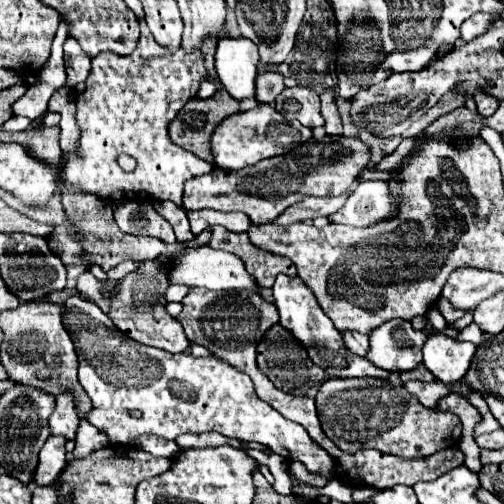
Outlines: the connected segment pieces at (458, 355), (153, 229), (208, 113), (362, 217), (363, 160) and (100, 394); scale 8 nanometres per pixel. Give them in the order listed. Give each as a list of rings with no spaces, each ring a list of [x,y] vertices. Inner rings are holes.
[[[431,333],[423,345],[423,365],[437,381],[453,383],[463,379],[469,369],[475,345],[453,339],[445,333]]]
[[[123,201],[115,207],[115,221],[123,233],[131,235],[149,235],[157,237],[165,243],[175,243],[173,229],[169,221],[165,221],[149,201]]]
[[[217,91],[211,99],[191,99],[169,125],[169,137],[179,147],[195,153],[205,161],[213,161],[209,151],[209,137],[213,129],[227,117],[239,111],[239,103],[225,93]]]
[[[363,181],[349,195],[345,205],[329,217],[331,223],[347,223],[355,227],[373,225],[393,215],[389,187],[385,181]]]
[[[323,135],[311,137],[305,145],[265,159],[241,171],[215,169],[209,175],[189,179],[185,183],[183,207],[185,209],[215,209],[215,211],[243,211],[253,223],[269,223],[287,207],[301,201],[301,197],[327,197],[347,193],[359,183],[359,173],[369,167],[371,149],[359,137]]]
[[[77,295],[69,297],[63,305],[63,317],[61,317],[67,333],[73,337],[73,345],[77,349],[79,357],[79,381],[87,395],[93,401],[93,413],[87,415],[87,421],[107,433],[111,443],[117,445],[129,445],[141,435],[159,435],[163,439],[177,439],[183,433],[205,433],[205,431],[217,431],[227,437],[235,437],[241,441],[257,441],[261,445],[267,445],[273,449],[273,453],[281,455],[287,461],[301,461],[305,467],[331,481],[333,479],[333,457],[329,457],[319,445],[305,433],[301,425],[295,421],[285,419],[279,411],[275,411],[271,405],[261,401],[253,389],[251,379],[231,367],[229,363],[217,359],[217,357],[193,357],[189,353],[167,353],[155,347],[143,347],[135,343],[133,339],[127,339],[113,323],[111,319],[91,301],[81,299]],[[131,409],[137,409],[143,413],[141,419],[135,419],[129,415]]]

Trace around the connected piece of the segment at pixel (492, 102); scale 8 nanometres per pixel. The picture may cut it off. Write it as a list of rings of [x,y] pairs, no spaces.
[[[477,89],[477,93],[473,93],[473,97],[475,97],[475,103],[477,103],[477,111],[483,115],[483,117],[489,117],[489,115],[493,115],[495,111],[497,111],[497,107],[499,107],[499,101],[495,99],[495,97],[489,97],[485,91],[481,91],[481,89]]]

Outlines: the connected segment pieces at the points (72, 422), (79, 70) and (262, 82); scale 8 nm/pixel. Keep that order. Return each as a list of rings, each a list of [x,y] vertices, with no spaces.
[[[61,393],[57,397],[57,407],[49,417],[51,435],[63,435],[67,441],[75,441],[77,425],[79,425],[79,415],[73,403],[73,395]]]
[[[67,37],[65,45],[65,69],[67,69],[67,85],[75,87],[77,83],[87,79],[87,73],[91,69],[91,59],[89,55],[81,49],[77,39]]]
[[[265,71],[257,75],[257,101],[259,103],[273,103],[277,93],[285,89],[285,77],[279,71]]]

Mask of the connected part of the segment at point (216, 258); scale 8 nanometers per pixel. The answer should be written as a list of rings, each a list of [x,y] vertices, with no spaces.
[[[211,247],[203,249],[189,249],[189,251],[179,251],[173,261],[171,269],[171,283],[183,283],[189,287],[205,287],[205,289],[219,289],[219,291],[237,291],[237,289],[249,289],[255,293],[261,293],[261,287],[253,279],[253,275],[245,269],[243,261],[225,251],[215,251]]]

